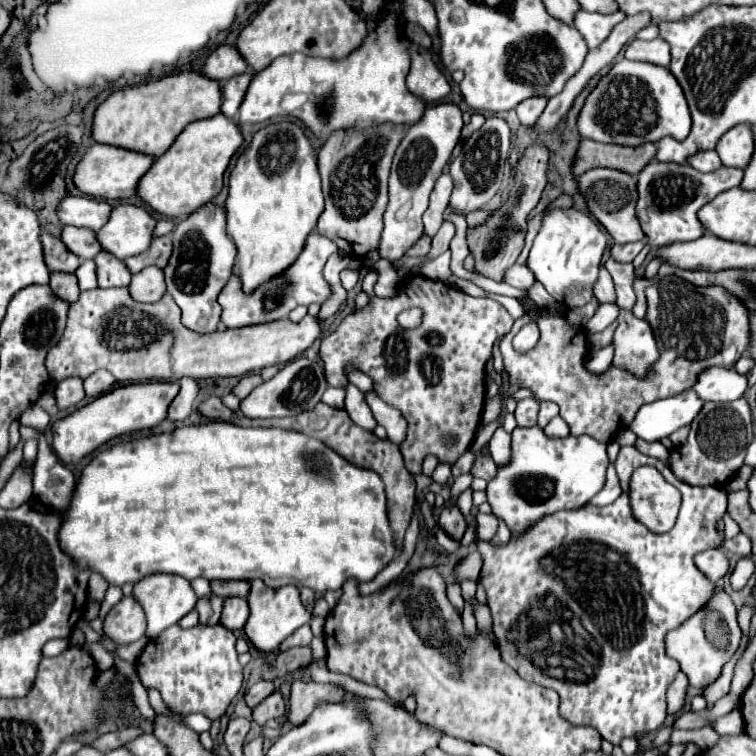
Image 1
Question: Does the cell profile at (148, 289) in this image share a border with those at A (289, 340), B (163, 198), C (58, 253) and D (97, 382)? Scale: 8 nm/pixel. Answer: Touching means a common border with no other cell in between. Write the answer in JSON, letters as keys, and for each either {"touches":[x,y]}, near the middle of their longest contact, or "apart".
{"A":{"touches":[141,301]},"B":"apart","C":"apart","D":"apart"}

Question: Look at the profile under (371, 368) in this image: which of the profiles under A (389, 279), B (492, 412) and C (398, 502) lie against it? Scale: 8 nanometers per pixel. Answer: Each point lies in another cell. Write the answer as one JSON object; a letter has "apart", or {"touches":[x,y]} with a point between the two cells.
{"A":{"touches":[391,295]},"B":{"touches":[481,415]},"C":{"touches":[404,462]}}

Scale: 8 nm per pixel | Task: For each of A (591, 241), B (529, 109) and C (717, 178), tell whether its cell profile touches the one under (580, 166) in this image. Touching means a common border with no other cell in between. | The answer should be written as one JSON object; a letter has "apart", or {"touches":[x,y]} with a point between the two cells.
{"A":"apart","B":"apart","C":{"touches":[645,165]}}

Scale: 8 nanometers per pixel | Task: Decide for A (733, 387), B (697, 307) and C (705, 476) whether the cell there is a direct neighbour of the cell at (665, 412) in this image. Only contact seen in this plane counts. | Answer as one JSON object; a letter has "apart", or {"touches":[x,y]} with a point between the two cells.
{"A":{"touches":[697,394]},"B":{"touches":[655,401]},"C":{"touches":[697,413]}}

